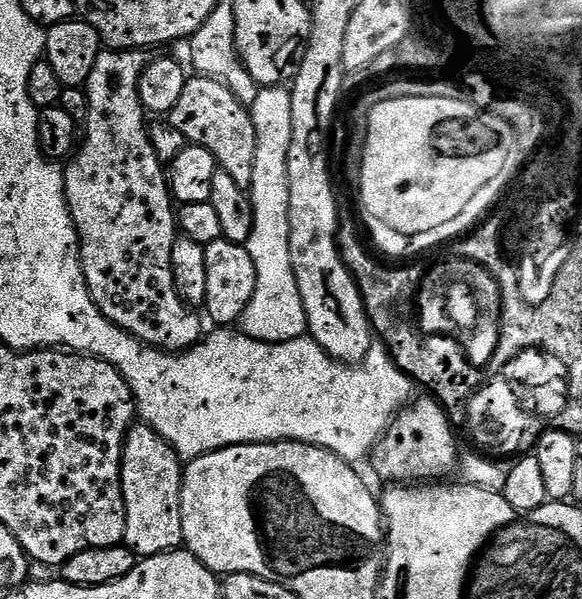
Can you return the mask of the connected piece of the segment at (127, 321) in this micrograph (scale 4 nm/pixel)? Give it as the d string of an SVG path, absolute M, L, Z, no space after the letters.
M105 48L98 55L98 59L94 62L94 71L90 71L90 79L86 86L88 106L90 107L90 115L86 126L88 138L85 141L83 138L82 144L75 150L74 156L67 162L64 169L64 194L68 200L68 210L72 216L72 222L76 225L76 233L80 237L80 266L84 272L90 295L96 306L100 308L102 316L110 319L122 331L134 335L143 345L153 345L156 349L162 349L166 353L182 353L186 349L191 349L194 345L201 344L202 332L200 333L199 319L192 314L195 312L185 305L184 300L180 298L174 283L172 248L178 236L178 213L174 208L172 195L168 192L165 166L162 164L160 156L154 151L152 140L148 137L149 122L144 121L146 110L138 95L138 79L142 79L142 71L147 67L149 60L149 54L143 49Z

